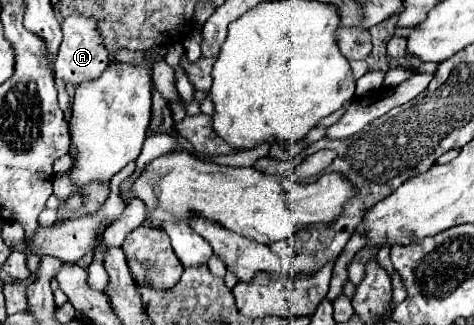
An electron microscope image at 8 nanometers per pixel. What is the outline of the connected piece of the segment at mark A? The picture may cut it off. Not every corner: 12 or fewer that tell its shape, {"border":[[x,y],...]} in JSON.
{"border":[[67,16],[55,76],[71,86],[109,64],[95,20]]}

